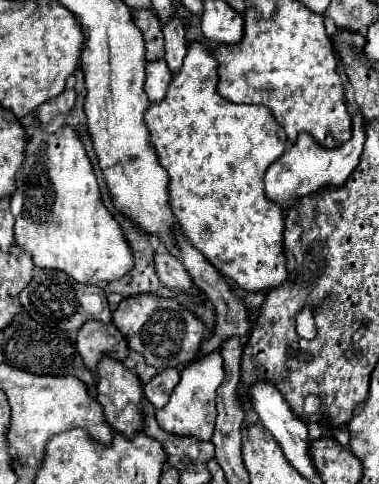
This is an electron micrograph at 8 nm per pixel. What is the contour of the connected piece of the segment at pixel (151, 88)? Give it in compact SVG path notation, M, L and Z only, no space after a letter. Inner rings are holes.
M157 58L155 62L147 62L147 82L145 90L151 102L161 100L165 96L165 90L171 82L171 70L163 58Z

